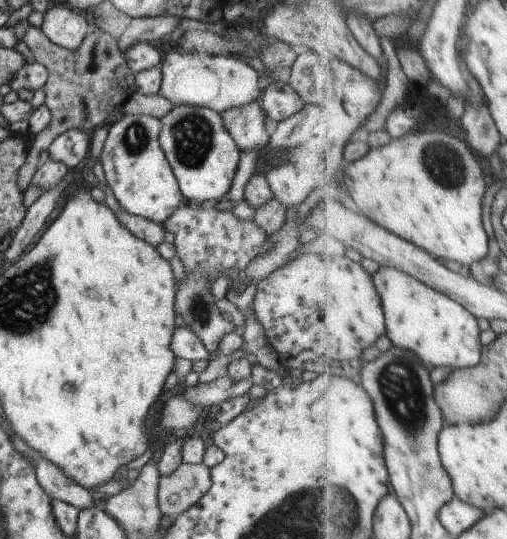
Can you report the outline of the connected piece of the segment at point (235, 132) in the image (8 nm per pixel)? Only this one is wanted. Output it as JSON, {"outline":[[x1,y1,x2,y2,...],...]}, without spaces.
{"outline":[[258,101,224,110,220,116,226,134,234,140,239,151,248,152,248,150,254,150,256,146,258,148,266,146,269,133]]}

